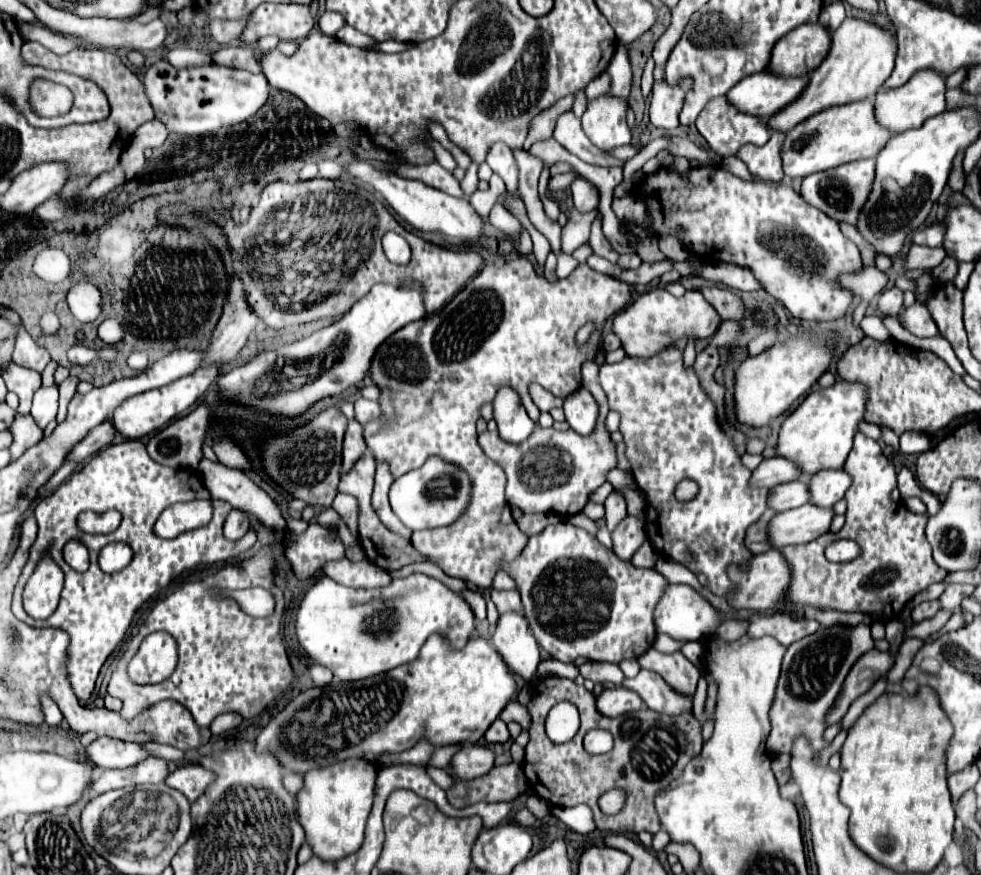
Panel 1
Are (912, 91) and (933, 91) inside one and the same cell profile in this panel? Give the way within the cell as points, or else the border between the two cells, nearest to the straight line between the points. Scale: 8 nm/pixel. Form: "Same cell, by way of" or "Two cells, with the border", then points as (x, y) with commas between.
Same cell, by way of (923, 91)

